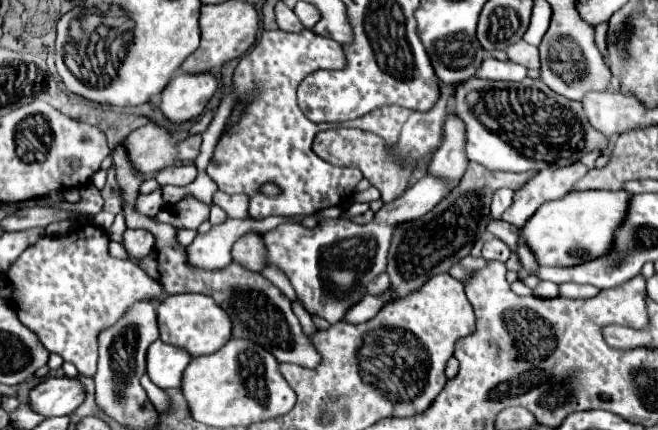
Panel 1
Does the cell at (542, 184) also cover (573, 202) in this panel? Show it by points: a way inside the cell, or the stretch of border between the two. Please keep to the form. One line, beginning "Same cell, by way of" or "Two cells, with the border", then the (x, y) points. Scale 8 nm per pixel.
Two cells, with the border (520, 230), (524, 228), (526, 222), (539, 210), (541, 205), (555, 199), (560, 199), (567, 195), (567, 193), (572, 192)

